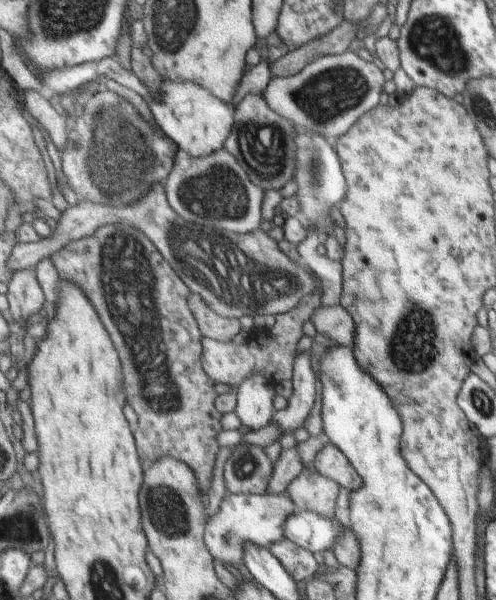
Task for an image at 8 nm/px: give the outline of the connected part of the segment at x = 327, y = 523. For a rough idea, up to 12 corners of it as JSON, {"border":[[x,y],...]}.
{"border":[[292,512],[284,539],[311,553],[331,550],[344,526],[335,515]]}

